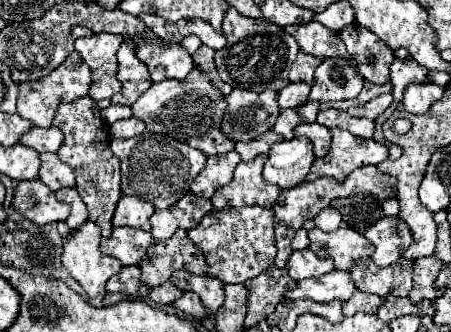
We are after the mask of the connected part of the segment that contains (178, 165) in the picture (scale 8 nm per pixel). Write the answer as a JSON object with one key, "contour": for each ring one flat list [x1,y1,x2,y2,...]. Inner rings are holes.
{"contour":[[148,132,128,140,112,140,110,148,122,162,122,192,138,196,140,200,154,204,158,210,170,208,186,196,186,192,190,192,190,180,194,180,206,164,206,154,200,150,194,150,188,144,178,144,172,138,150,138]]}

